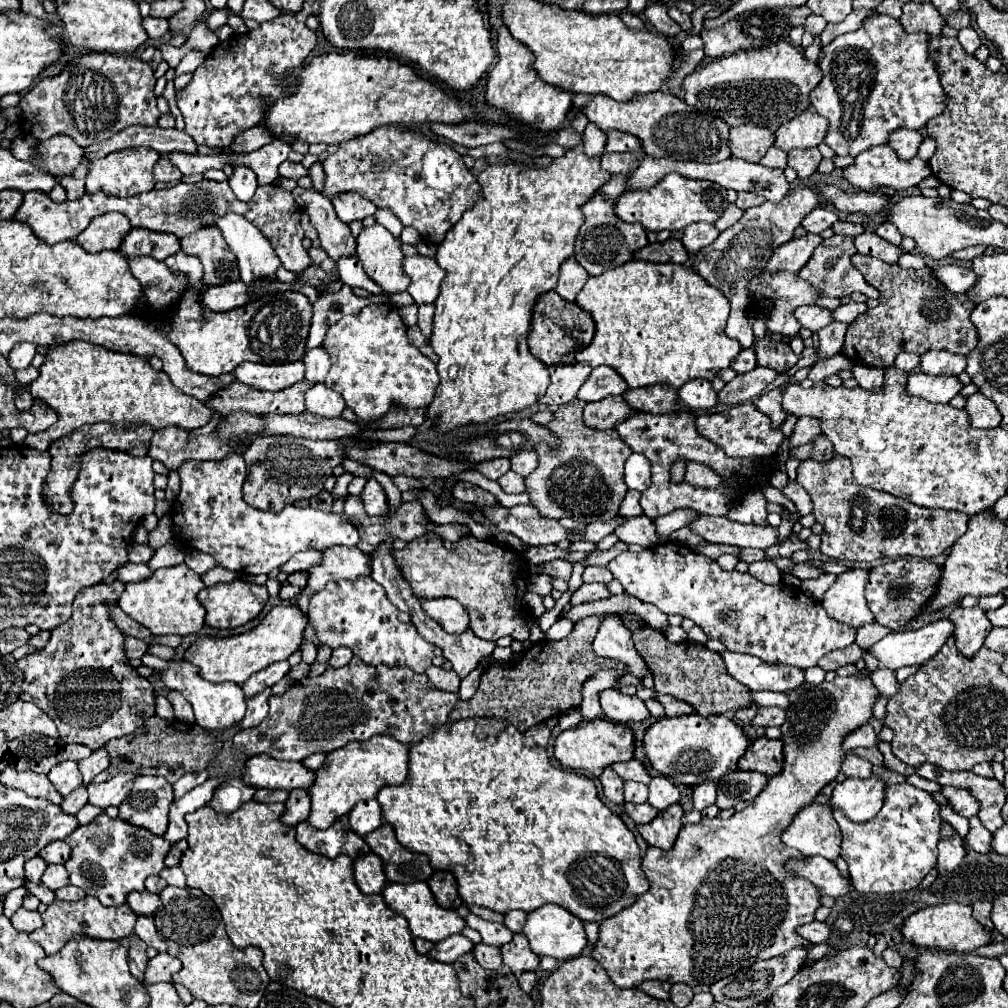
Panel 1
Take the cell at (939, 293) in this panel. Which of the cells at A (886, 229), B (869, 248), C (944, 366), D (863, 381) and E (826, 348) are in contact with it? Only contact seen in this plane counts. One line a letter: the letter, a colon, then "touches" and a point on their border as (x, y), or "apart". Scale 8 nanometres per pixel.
A: apart
B: touches (877, 257)
C: touches (946, 350)
D: touches (868, 365)
E: touches (844, 338)

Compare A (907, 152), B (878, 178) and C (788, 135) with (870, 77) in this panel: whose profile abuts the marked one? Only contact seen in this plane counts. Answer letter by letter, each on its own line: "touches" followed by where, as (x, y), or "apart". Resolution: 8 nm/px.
A: touches (901, 127)
B: touches (870, 147)
C: touches (825, 117)

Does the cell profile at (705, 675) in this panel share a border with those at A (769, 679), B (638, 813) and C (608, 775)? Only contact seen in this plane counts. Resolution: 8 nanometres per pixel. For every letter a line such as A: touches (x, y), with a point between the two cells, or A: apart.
A: touches (731, 675)
B: apart
C: apart

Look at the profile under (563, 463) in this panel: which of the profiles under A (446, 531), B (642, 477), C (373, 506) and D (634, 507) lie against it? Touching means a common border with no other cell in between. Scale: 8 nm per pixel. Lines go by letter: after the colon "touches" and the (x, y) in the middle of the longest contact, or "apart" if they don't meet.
A: apart
B: touches (624, 471)
C: apart
D: touches (622, 501)

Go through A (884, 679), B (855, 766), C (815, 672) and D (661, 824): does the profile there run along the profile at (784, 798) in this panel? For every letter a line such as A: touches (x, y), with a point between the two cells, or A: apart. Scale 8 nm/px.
A: touches (874, 685)
B: touches (842, 763)
C: touches (818, 683)
D: touches (673, 842)

